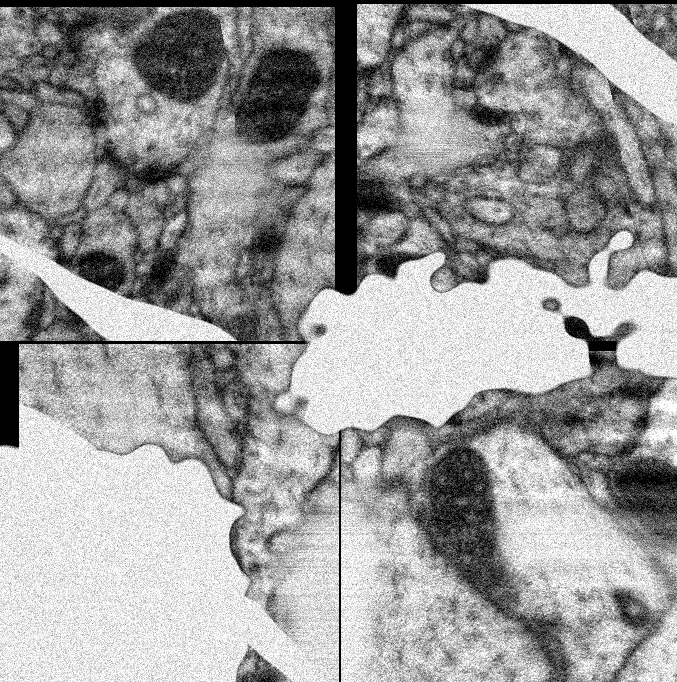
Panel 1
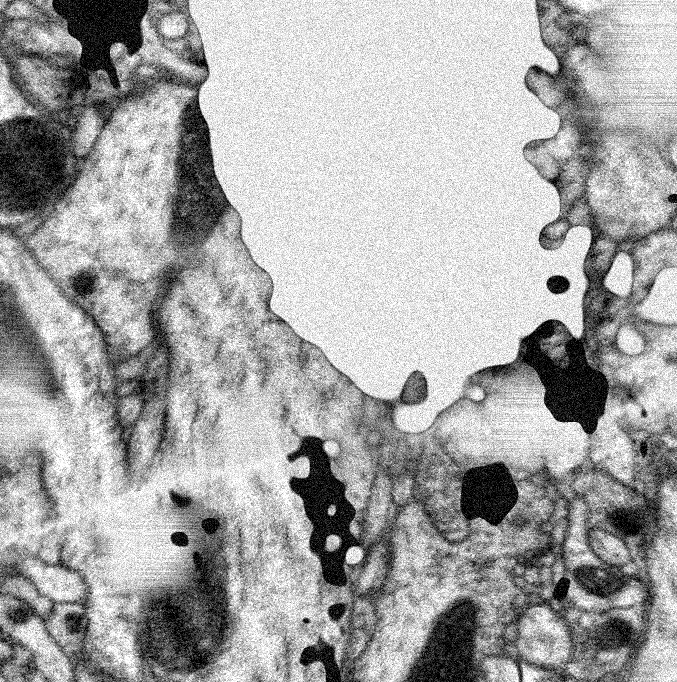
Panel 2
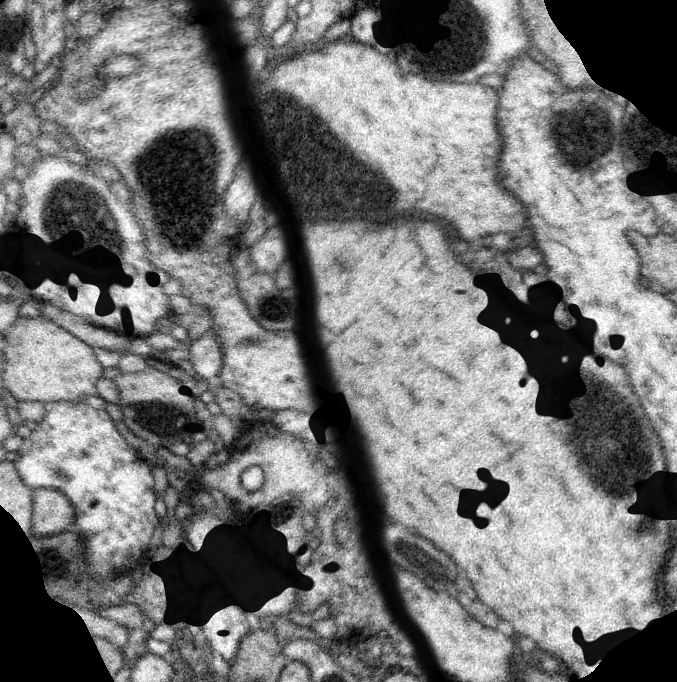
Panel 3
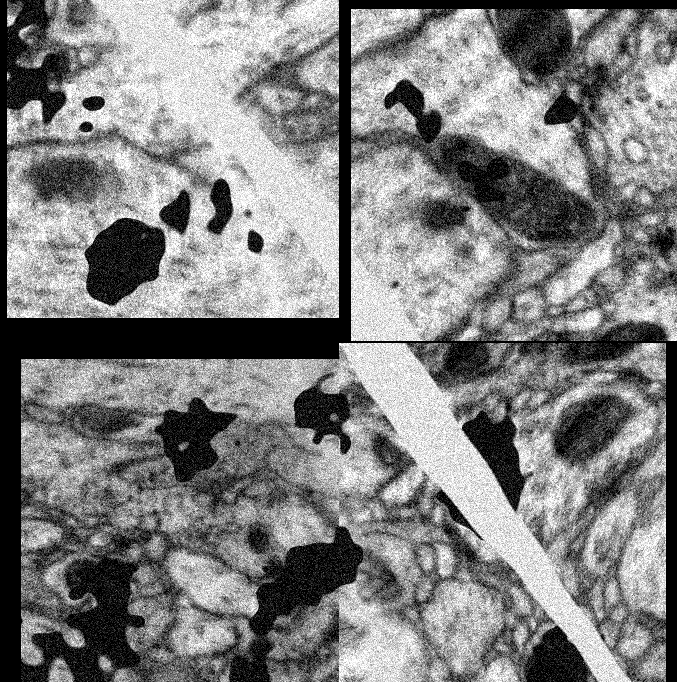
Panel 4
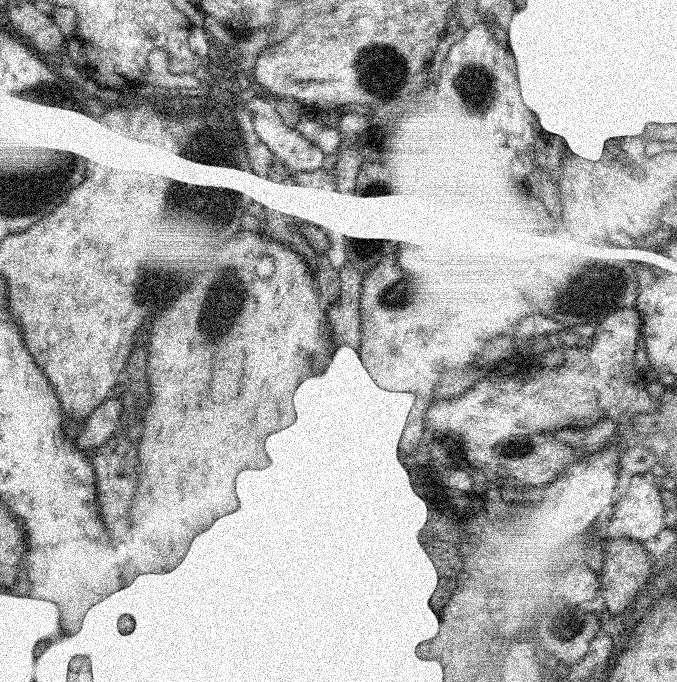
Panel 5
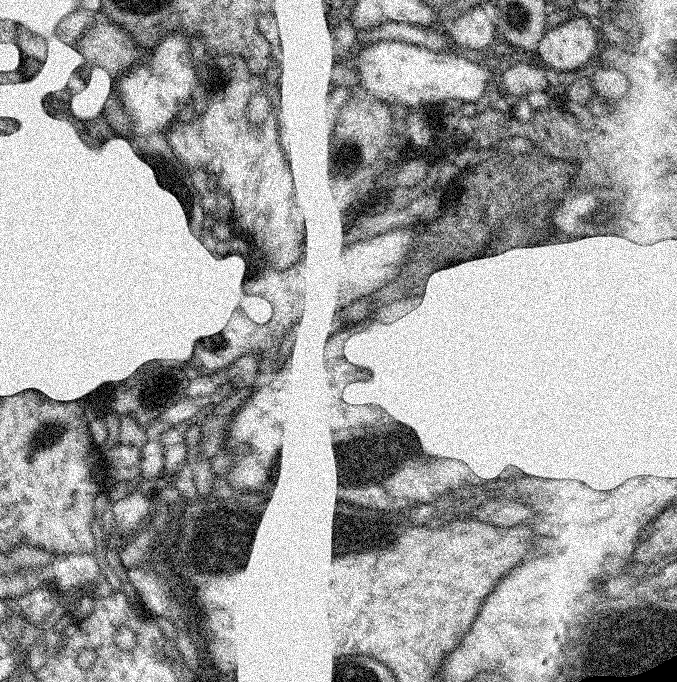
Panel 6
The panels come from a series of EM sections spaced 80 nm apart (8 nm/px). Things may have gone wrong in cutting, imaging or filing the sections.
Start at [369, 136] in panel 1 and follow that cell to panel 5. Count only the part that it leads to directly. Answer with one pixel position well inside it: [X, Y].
[638, 514]

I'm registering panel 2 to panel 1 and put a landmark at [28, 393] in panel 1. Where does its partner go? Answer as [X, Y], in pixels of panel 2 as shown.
[316, 395]

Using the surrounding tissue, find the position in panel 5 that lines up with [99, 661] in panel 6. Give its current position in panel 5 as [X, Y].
[156, 22]

